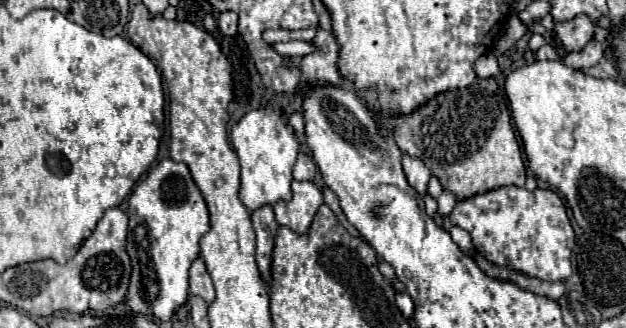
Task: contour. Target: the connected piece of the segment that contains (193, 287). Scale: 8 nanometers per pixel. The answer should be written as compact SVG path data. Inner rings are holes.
M200 258L190 268L190 294L204 298L208 304L212 304L214 298L216 298L212 278L206 272L206 266L204 266L204 262Z

